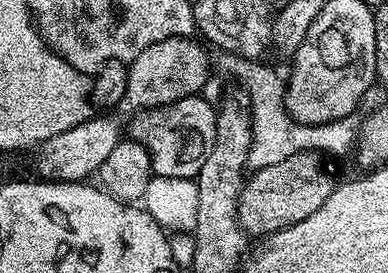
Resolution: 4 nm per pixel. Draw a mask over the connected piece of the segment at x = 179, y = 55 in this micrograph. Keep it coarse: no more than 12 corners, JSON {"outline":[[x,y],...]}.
{"outline":[[171,36],[128,64],[135,114],[200,94],[210,75],[199,39]]}

